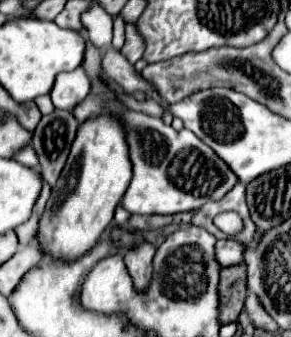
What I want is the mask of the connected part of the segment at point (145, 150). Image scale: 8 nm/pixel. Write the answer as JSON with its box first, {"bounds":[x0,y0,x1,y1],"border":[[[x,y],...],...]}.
{"bounds":[72,93,238,215],"border":[[[90,93],[72,109],[80,123],[94,119],[106,111],[120,119],[126,133],[128,155],[132,161],[132,181],[120,201],[120,207],[128,213],[170,215],[200,209],[206,201],[220,199],[220,195],[228,193],[228,187],[236,185],[238,179],[236,175],[232,175],[230,167],[188,129],[176,131],[160,117],[130,111],[116,101],[94,93]]]}

